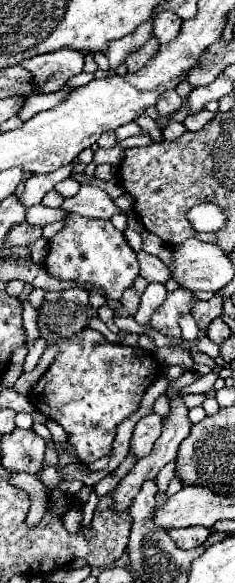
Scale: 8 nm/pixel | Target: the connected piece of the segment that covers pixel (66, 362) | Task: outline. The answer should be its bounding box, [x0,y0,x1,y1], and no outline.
[28,329,164,465]

